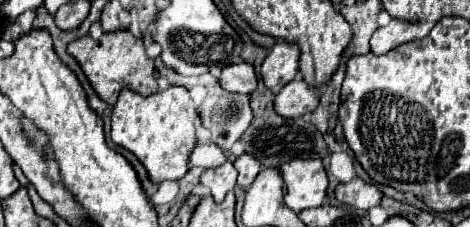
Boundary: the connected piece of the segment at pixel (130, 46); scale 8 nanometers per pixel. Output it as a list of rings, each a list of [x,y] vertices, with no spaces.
[[[114,31],[114,35],[102,35],[98,41],[94,41],[90,35],[80,37],[68,45],[68,53],[80,63],[90,85],[94,87],[94,93],[108,105],[116,103],[122,87],[128,87],[144,97],[158,91],[154,61],[146,57],[142,39],[136,39],[130,31]]]

